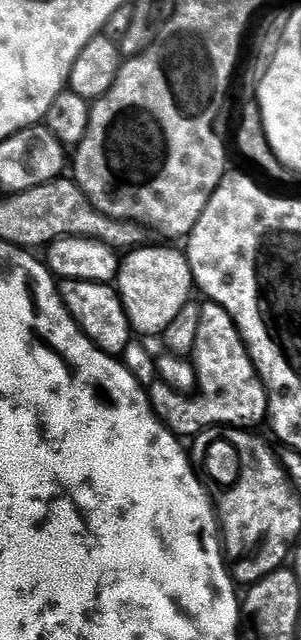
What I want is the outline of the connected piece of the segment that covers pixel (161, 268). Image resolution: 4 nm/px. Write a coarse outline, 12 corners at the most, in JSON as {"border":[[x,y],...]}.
{"border":[[178,247],[122,257],[117,291],[132,329],[163,332],[192,303]]}

